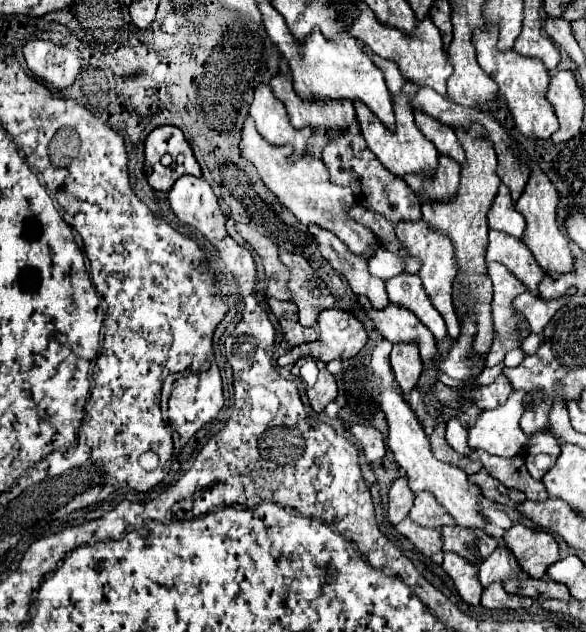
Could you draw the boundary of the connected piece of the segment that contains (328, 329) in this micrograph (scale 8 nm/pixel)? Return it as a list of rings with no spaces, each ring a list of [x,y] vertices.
[[[325,309],[317,319],[319,339],[305,343],[297,349],[289,349],[277,359],[277,365],[293,365],[299,357],[313,357],[323,363],[331,359],[355,357],[367,343],[367,331],[363,325],[343,309]]]

